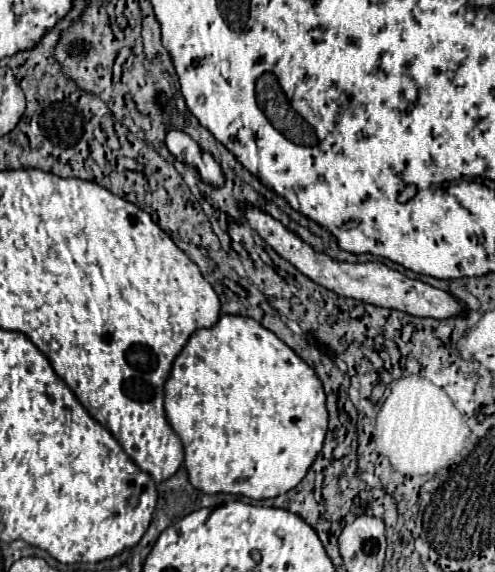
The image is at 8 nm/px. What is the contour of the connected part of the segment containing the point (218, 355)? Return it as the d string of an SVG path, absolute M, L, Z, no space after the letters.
M221 314L215 326L189 336L165 382L165 414L183 442L185 468L195 488L205 494L243 494L255 500L295 488L321 452L327 432L325 392L313 368L271 330L249 316L233 314Z

